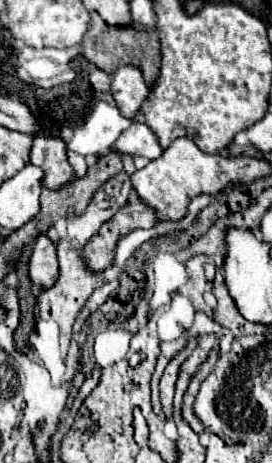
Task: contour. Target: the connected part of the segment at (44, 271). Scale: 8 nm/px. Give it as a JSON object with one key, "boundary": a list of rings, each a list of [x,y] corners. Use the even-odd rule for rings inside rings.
{"boundary":[[[39,235],[29,261],[29,277],[41,289],[51,289],[59,277],[57,249],[47,235]]]}

